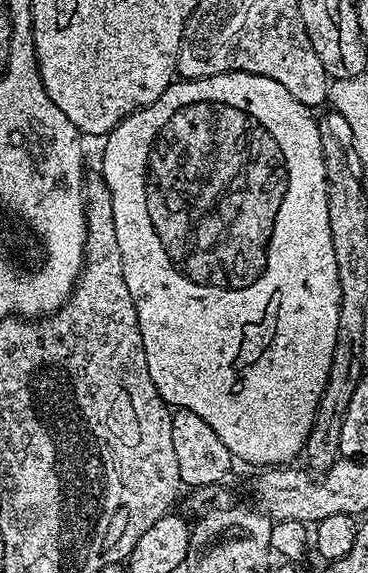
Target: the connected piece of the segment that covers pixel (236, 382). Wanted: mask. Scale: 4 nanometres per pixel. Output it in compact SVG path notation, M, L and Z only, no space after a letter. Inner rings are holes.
M230 72L229 74L217 74L206 76L200 80L180 79L173 82L149 106L140 108L139 111L129 114L115 129L108 132L103 144L103 169L101 175L103 181L109 186L109 194L113 202L113 226L117 230L117 246L121 246L121 266L125 274L125 286L129 286L129 294L133 294L133 306L137 306L137 322L141 326L141 342L145 346L145 362L149 362L149 378L153 378L153 386L161 394L161 398L172 409L188 408L193 414L201 414L213 430L217 430L217 438L229 446L232 457L236 461L244 460L247 464L263 464L259 466L287 466L291 460L303 451L303 443L307 441L309 430L313 426L315 411L319 405L319 399L323 393L323 387L329 374L329 366L335 350L337 338L337 320L339 318L339 299L341 298L341 282L337 278L337 258L333 255L333 234L329 234L329 206L327 205L327 179L325 178L325 162L323 161L323 147L321 146L321 134L319 133L320 121L314 120L312 109L307 108L281 82L273 82L273 78L265 78L257 74L245 74L244 72Z

